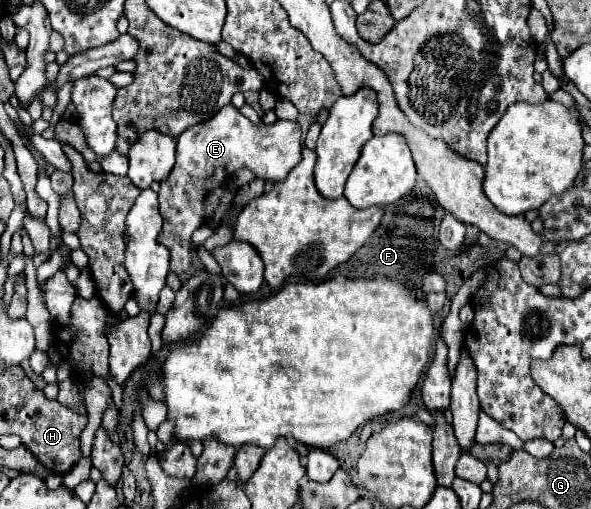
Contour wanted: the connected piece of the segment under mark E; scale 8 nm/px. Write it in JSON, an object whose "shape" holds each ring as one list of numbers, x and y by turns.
{"shape":[[225,105,215,117,183,131,177,137,177,163,159,189,163,231,159,241,171,249,171,271,183,273,191,265,191,233,203,223,207,195,237,169,248,168,267,183,279,183,301,161,301,127,295,121,253,125,235,105]]}

